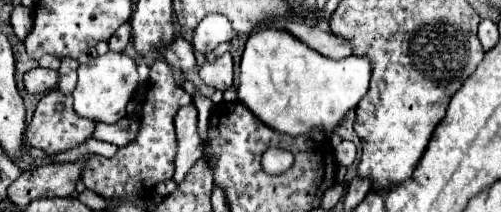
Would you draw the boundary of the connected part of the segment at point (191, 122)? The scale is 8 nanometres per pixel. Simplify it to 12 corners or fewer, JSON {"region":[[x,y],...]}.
{"region":[[194,104],[174,116],[178,152],[174,182],[204,158]]}

